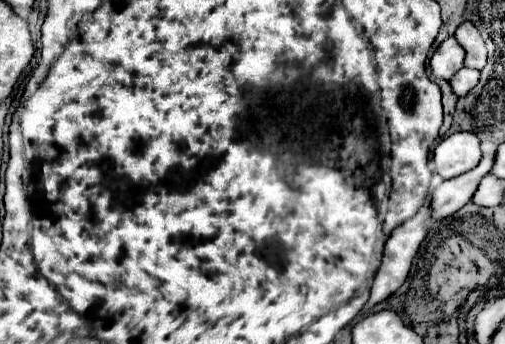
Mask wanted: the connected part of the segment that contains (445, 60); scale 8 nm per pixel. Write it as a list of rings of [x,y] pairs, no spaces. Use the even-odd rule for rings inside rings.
[[[447,37],[437,47],[437,51],[433,53],[433,57],[429,61],[433,75],[437,75],[441,79],[451,79],[463,67],[463,57],[465,57],[465,51],[457,43],[457,39],[455,37]]]

